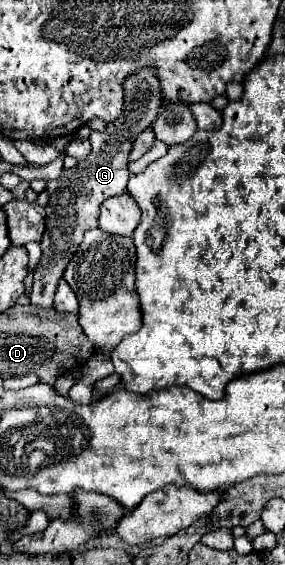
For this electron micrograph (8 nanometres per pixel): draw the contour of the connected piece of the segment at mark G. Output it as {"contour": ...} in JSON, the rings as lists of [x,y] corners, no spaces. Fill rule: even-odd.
{"contour":[[[142,68],[136,76],[128,78],[124,84],[126,102],[124,102],[124,114],[110,122],[102,132],[92,132],[92,154],[82,160],[76,168],[64,170],[62,178],[48,180],[48,192],[50,202],[46,206],[46,232],[40,242],[42,246],[42,260],[34,272],[34,286],[30,294],[30,304],[38,308],[50,308],[54,300],[54,292],[58,286],[58,280],[64,274],[64,268],[72,254],[76,252],[82,236],[90,228],[98,228],[98,216],[100,216],[100,204],[110,198],[126,192],[126,182],[130,178],[128,174],[128,154],[132,148],[134,138],[146,130],[158,116],[158,110],[162,106],[160,102],[160,86],[158,78],[152,68]]]}

